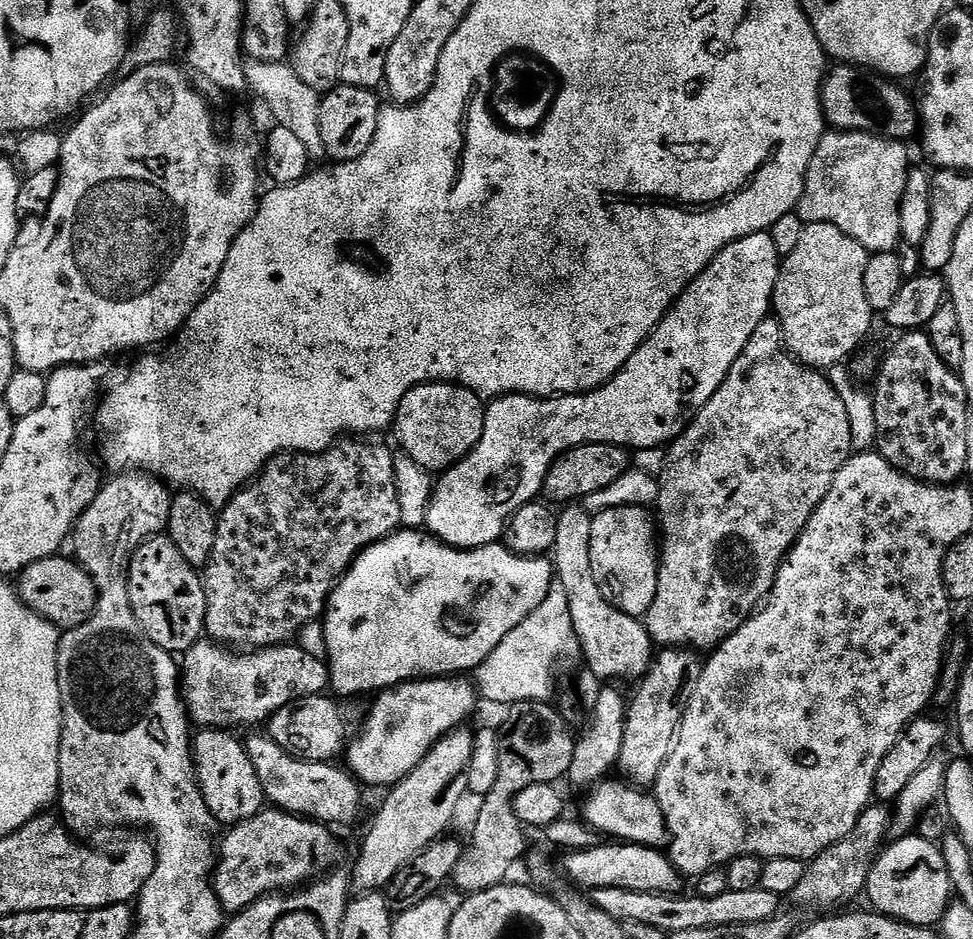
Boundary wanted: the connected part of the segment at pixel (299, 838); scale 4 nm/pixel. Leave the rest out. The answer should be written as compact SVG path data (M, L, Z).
M265 810L246 822L229 827L228 837L225 840L223 837L218 848L218 859L214 864L214 887L221 908L225 913L235 914L269 894L280 894L285 890L296 890L307 885L317 873L329 867L328 859L336 852L336 840L331 831L333 829L329 825L321 824L318 820L310 820L283 810Z

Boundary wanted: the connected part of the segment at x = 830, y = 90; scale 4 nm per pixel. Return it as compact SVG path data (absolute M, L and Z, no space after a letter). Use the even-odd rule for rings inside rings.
M840 62L829 67L820 88L825 121L836 130L875 132L890 140L908 142L918 132L918 108L896 84L895 79L855 64Z

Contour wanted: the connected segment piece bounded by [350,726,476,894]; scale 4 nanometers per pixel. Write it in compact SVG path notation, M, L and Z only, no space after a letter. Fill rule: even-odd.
M461 726L454 732L448 732L432 747L430 754L426 754L426 758L422 758L422 762L418 762L418 766L415 770L389 791L392 793L385 798L384 805L381 806L380 813L377 814L376 821L373 822L372 829L368 832L368 837L366 837L360 844L360 853L356 856L356 865L354 865L353 868L350 868L350 884L357 893L363 894L365 892L378 892L387 889L388 883L392 881L394 874L398 874L398 870L402 870L408 864L413 863L417 856L423 856L425 850L427 850L435 840L441 839L441 837L447 833L444 831L447 830L448 823L451 822L452 815L455 814L456 807L460 804L460 799L462 799L463 796L466 796L466 793L468 792L468 767L470 766L470 758L472 757L476 737L471 731L468 733L466 729L467 727Z

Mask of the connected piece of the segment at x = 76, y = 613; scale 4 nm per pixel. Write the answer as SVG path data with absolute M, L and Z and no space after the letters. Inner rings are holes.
M64 554L42 558L18 573L20 599L28 608L49 620L55 628L67 630L82 626L90 614L94 614L98 602L98 590L94 578L75 559L67 560Z

